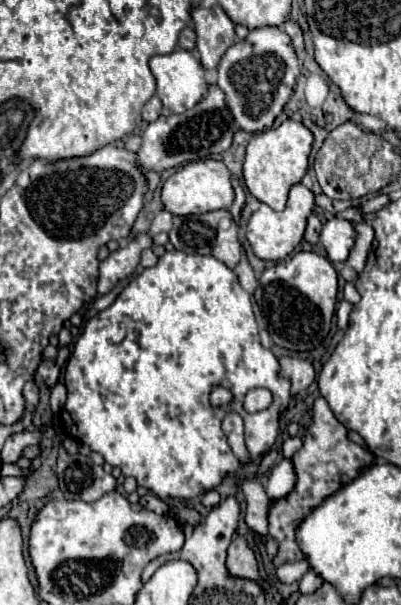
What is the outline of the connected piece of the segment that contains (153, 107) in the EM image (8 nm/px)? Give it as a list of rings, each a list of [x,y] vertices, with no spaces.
[[[152,96],[152,98],[146,102],[146,106],[142,108],[142,118],[144,118],[146,122],[154,122],[154,120],[160,116],[160,112],[162,112],[162,102],[158,100],[158,96]]]

